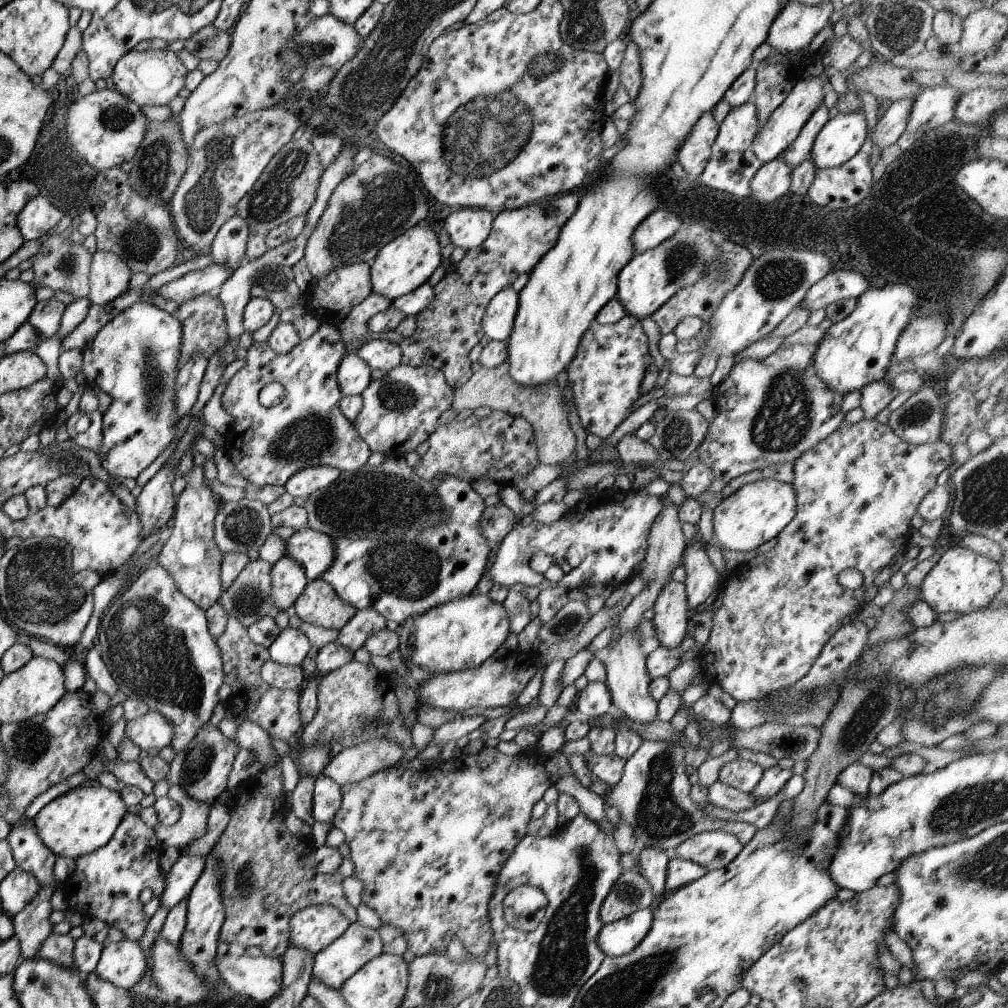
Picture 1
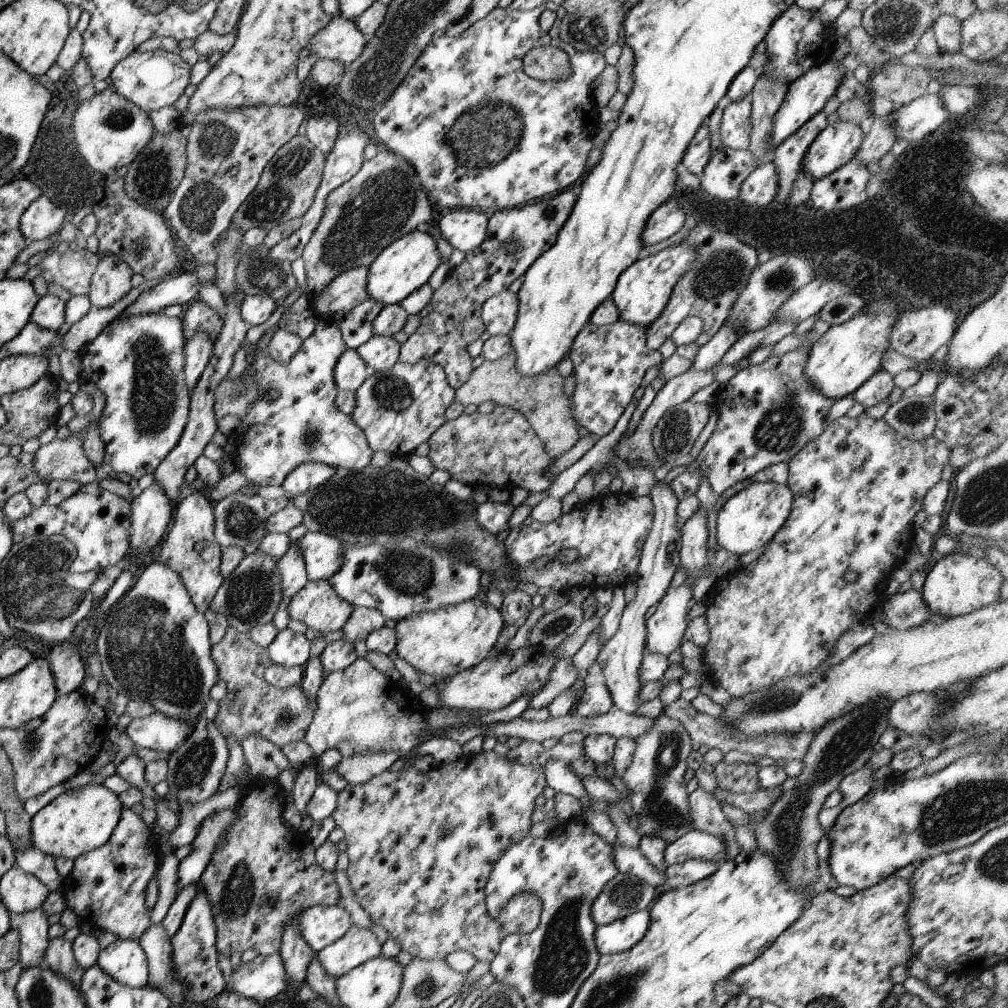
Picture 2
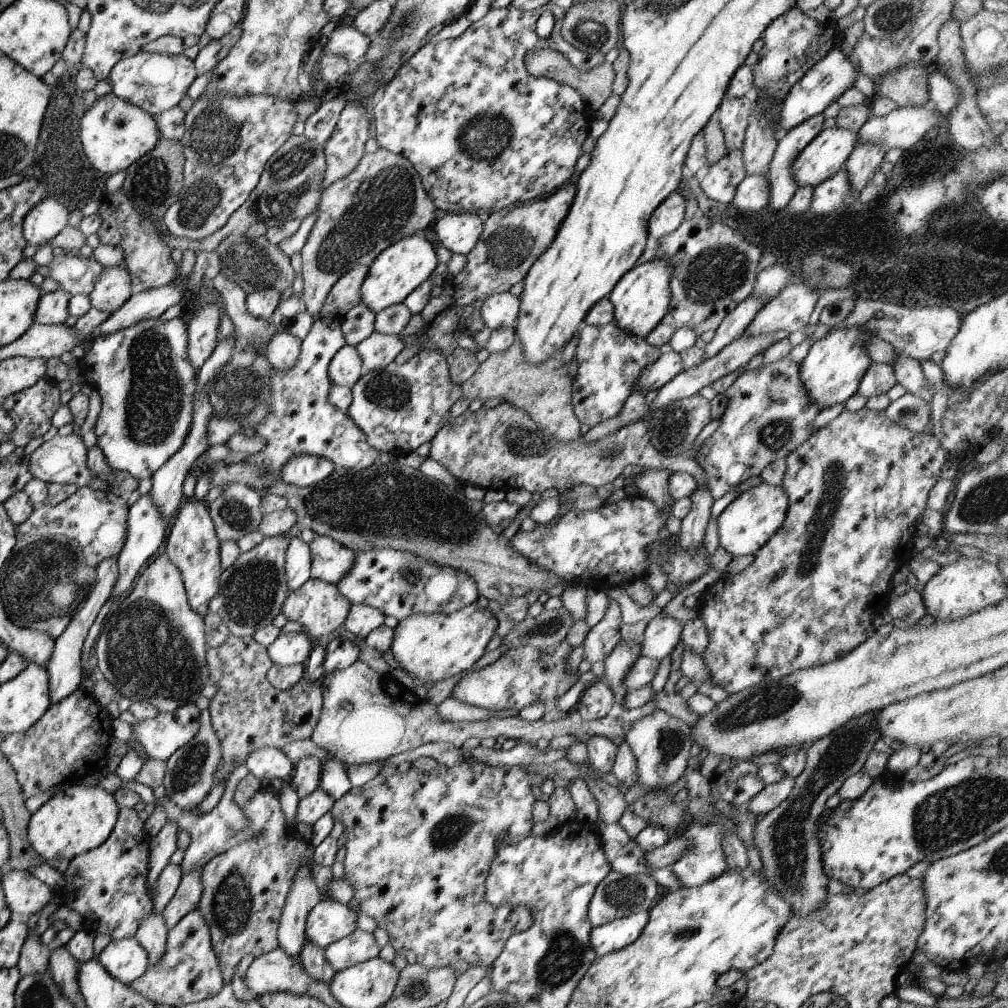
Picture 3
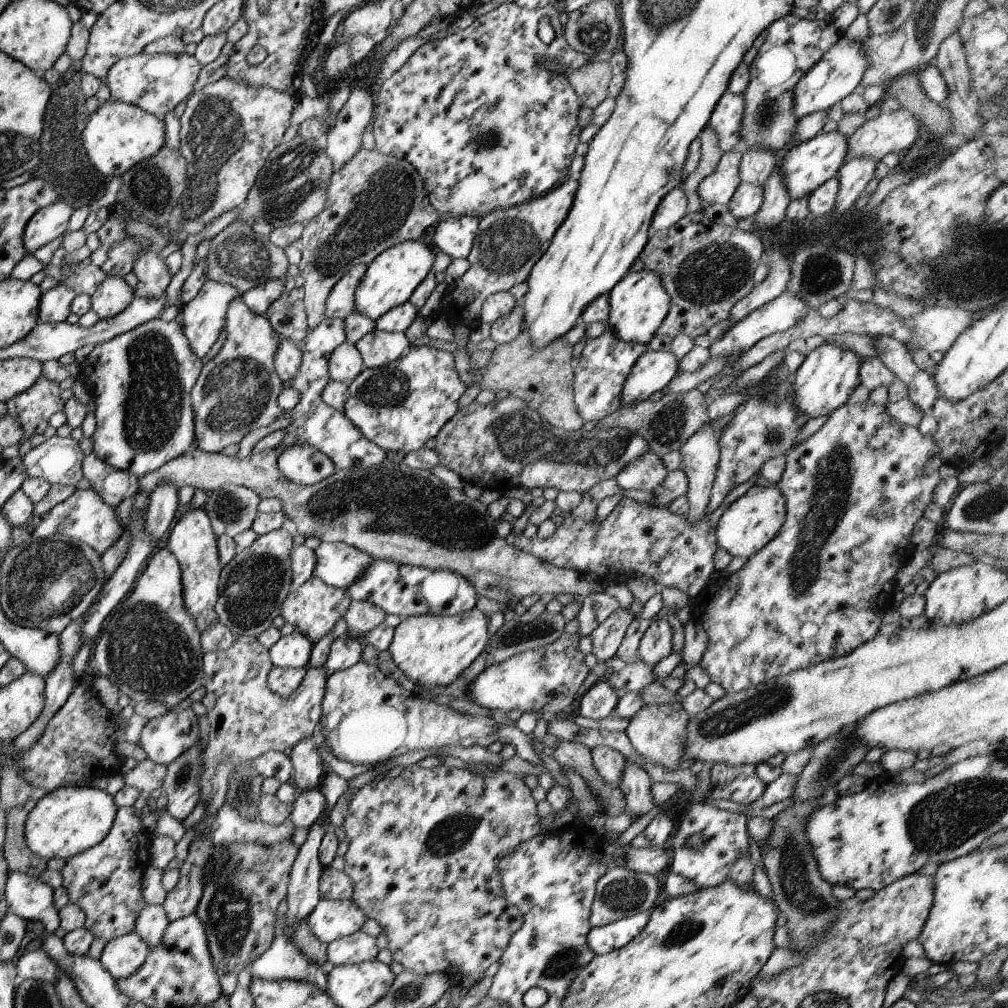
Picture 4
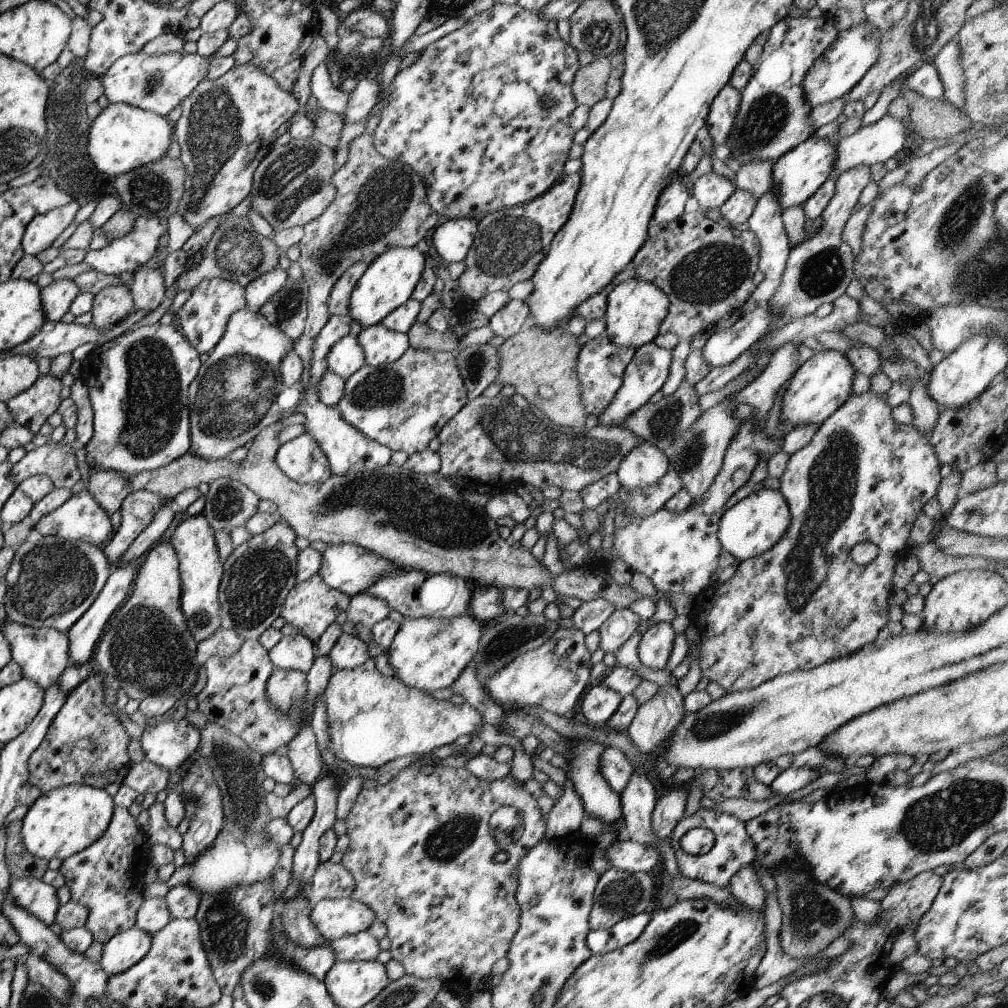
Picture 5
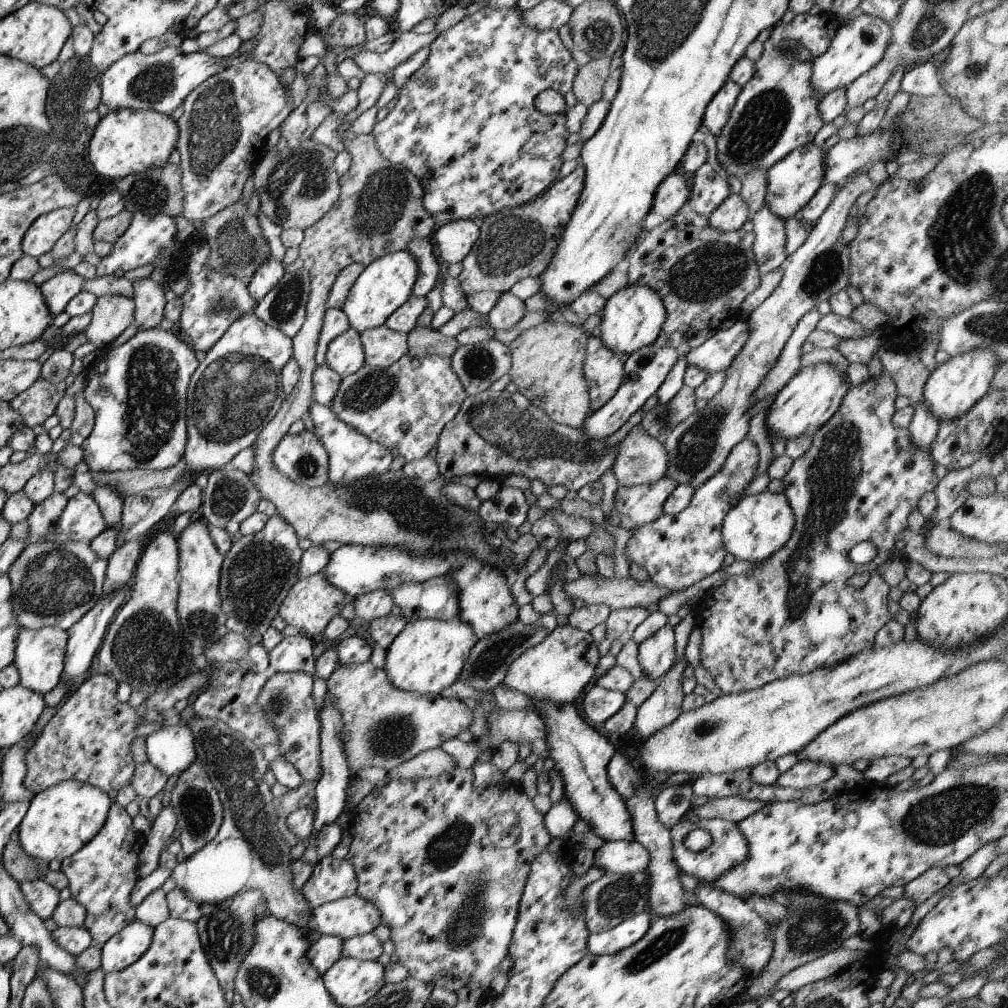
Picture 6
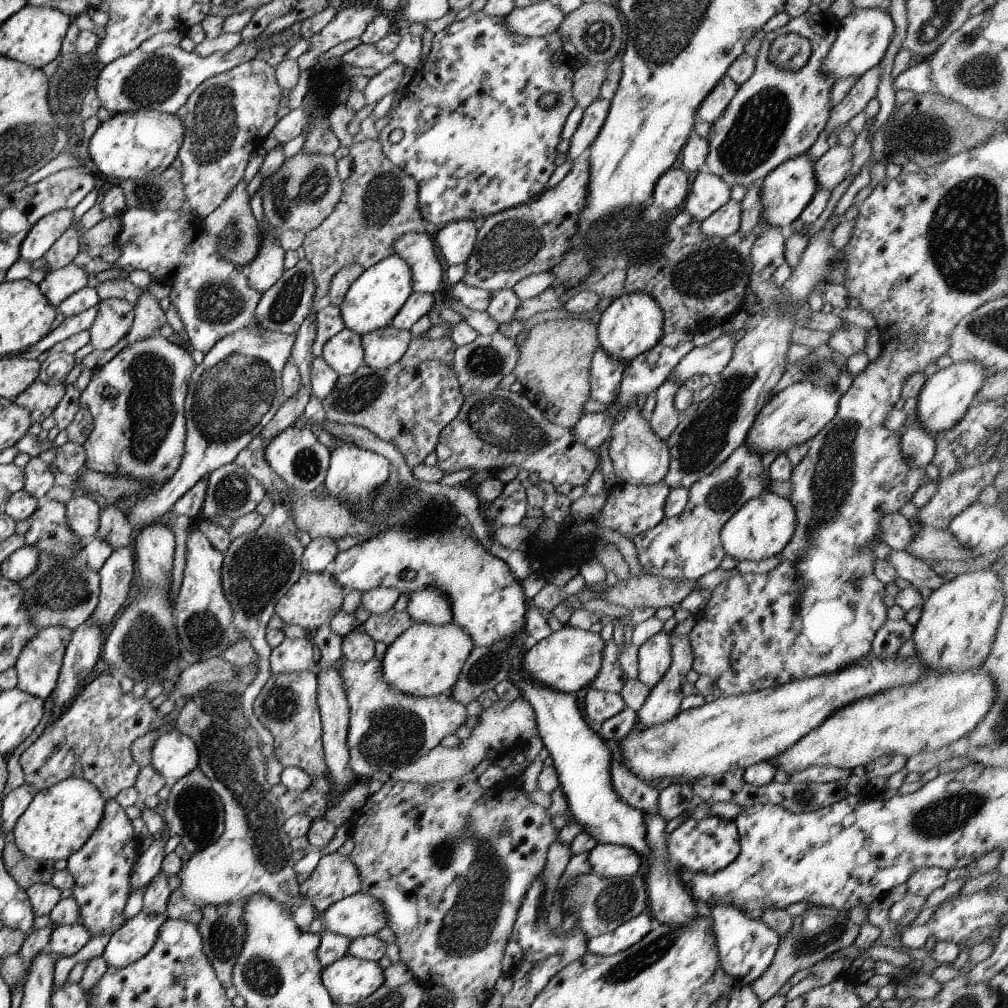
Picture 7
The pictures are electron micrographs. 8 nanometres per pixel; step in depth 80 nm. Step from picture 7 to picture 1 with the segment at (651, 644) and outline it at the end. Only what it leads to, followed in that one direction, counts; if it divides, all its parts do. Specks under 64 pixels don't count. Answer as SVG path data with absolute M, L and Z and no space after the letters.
M670 580L656 596L652 610L651 624L658 647L677 648L686 636L689 617L684 583Z

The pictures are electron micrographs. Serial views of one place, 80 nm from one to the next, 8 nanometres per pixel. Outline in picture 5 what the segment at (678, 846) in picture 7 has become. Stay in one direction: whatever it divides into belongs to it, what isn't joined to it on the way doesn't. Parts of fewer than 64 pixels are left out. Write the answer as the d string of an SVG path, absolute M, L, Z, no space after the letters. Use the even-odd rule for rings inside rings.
M698 808L692 815L683 816L677 822L675 828L670 834L670 845L674 852L676 866L681 876L693 881L703 882L711 886L719 886L719 888L727 887L729 878L747 864L753 863L755 858L755 850L751 838L745 832L745 822L740 822L739 818L723 814L723 812L715 812L715 810L707 810L707 808ZM695 828L708 829L713 834L713 846L709 849L707 854L701 856L691 856L686 854L678 847L680 838L687 831Z

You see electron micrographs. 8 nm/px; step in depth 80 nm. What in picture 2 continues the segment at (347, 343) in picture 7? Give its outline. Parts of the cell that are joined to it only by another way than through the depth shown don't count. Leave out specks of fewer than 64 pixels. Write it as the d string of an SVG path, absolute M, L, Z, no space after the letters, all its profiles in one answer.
M346 348L338 356L334 366L333 376L336 390L353 393L369 373L356 349Z

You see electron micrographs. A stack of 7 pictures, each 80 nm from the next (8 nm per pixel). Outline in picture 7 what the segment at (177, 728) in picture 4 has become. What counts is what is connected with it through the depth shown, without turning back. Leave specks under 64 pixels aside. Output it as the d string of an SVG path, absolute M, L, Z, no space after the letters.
M173 728L161 734L151 749L150 765L164 778L164 782L173 786L182 776L190 773L198 763L195 743L186 734Z

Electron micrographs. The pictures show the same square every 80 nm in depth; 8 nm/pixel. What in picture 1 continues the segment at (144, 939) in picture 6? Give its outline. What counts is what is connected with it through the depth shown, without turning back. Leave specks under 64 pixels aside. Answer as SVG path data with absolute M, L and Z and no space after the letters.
M121 939L102 947L94 973L113 986L130 990L148 970L138 941Z

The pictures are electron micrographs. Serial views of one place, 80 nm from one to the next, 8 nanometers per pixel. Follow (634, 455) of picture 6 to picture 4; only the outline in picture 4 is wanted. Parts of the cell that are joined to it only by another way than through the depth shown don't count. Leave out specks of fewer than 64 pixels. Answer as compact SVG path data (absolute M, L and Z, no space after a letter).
M651 450L645 451L617 472L615 483L621 490L653 490L667 474L660 457Z

